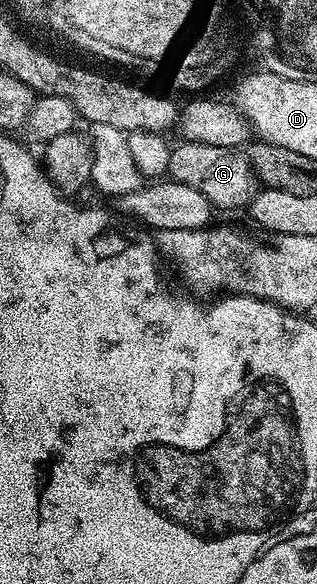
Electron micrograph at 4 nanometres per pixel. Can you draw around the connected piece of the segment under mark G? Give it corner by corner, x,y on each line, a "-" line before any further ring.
183,140
182,145
175,144
170,151
169,176
188,187
196,187
200,195
208,199
215,210
245,210
254,198
256,178
251,159
241,148
208,147
204,143

